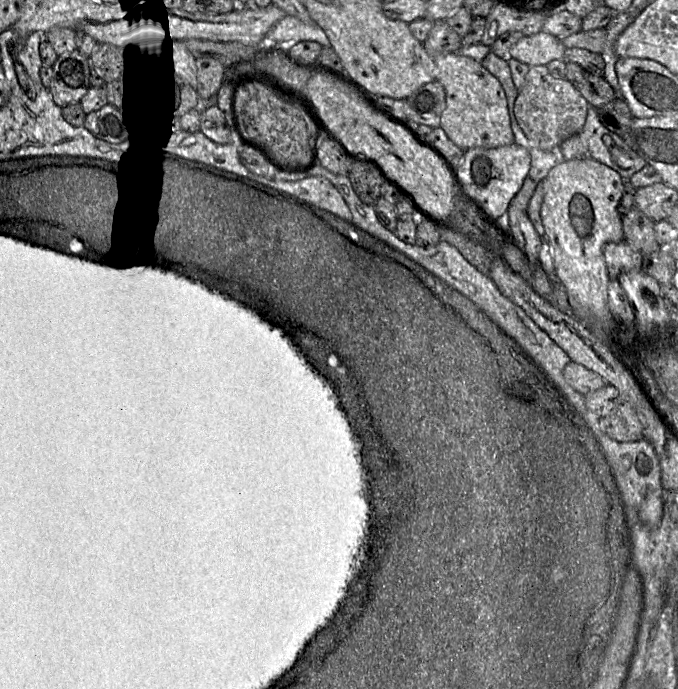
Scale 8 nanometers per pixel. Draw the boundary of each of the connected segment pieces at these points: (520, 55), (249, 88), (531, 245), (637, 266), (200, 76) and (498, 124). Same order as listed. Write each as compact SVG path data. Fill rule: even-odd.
M539 32L534 35L524 36L511 49L510 57L520 60L531 66L546 65L552 60L564 59L566 47L561 40L546 32Z
M250 82L236 91L235 110L242 136L259 144L277 164L288 168L301 168L312 162L318 130L297 103L263 84Z
M508 209L505 219L518 247L525 253L528 264L535 267L536 271L541 270L542 266L539 261L539 252L542 237L535 230L527 212Z
M625 241L605 244L603 255L610 280L624 272L642 270L642 254Z
M200 57L196 59L196 93L201 101L207 101L217 95L221 88L224 71L223 64L213 57Z
M458 53L434 58L438 81L446 93L446 107L440 127L464 151L470 148L498 148L515 143L508 111L507 97L500 81L481 62Z

